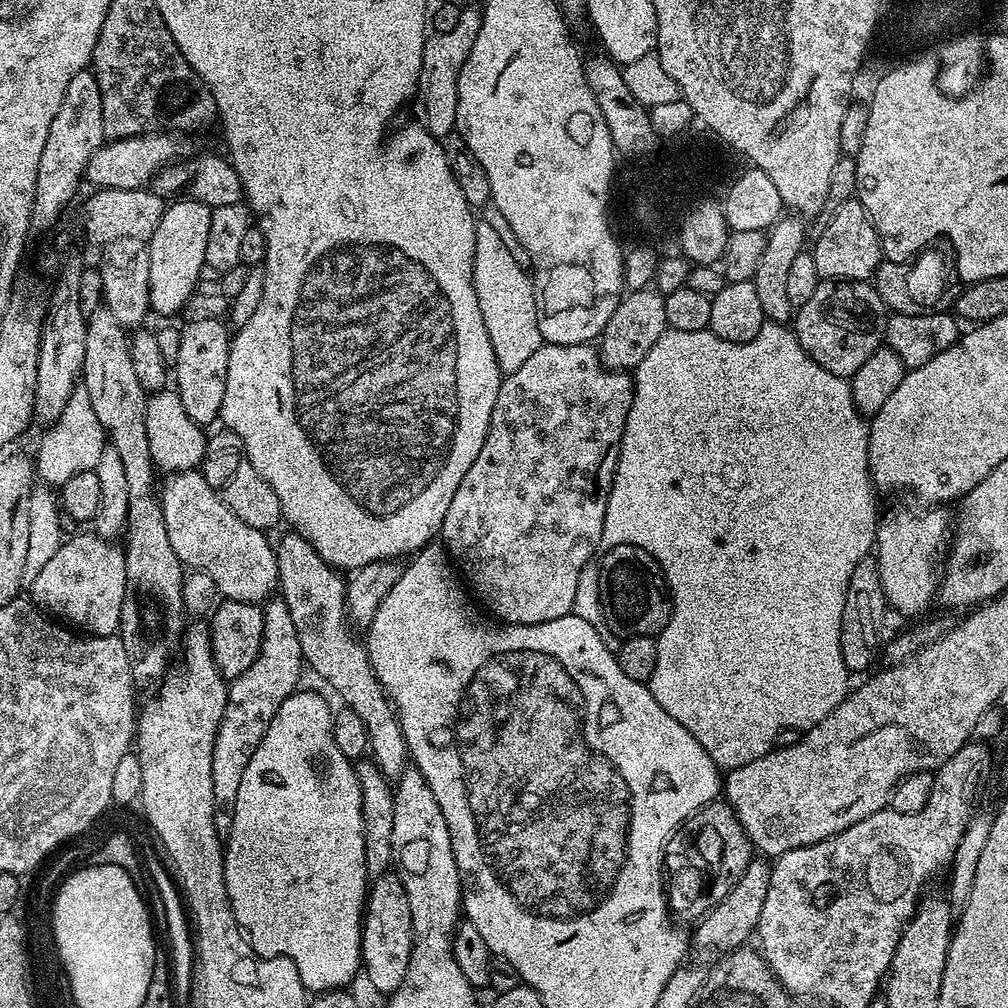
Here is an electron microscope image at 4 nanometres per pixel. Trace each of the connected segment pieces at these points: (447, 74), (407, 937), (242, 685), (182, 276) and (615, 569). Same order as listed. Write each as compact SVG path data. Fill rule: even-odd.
M479 7L467 8L461 11L458 26L441 36L432 34L425 39L424 53L422 54L422 70L418 85L418 100L424 103L424 117L422 123L431 136L447 138L456 132L458 118L458 74L470 58L470 50L474 40L478 38L480 18L482 12Z
M389 870L371 881L366 894L364 918L360 930L360 963L362 976L376 992L391 994L402 986L406 970L410 966L410 954L414 944L414 922L410 914L410 898L406 898L406 886L395 871Z
M269 599L263 609L264 633L260 653L258 658L254 658L254 666L250 666L250 670L229 683L226 710L218 726L214 756L210 762L214 802L217 806L214 826L222 842L227 841L232 829L231 809L238 798L242 774L246 774L246 766L250 766L250 758L254 758L254 750L258 750L258 742L262 742L270 722L274 722L278 706L282 706L282 702L286 702L286 698L301 687L300 671L306 668L302 646L298 642L298 630L294 630L294 621L290 618L290 610L284 599Z
M187 198L173 199L165 207L162 222L158 222L154 234L146 241L146 257L150 266L149 302L153 313L172 316L184 303L185 307L193 299L196 283L206 272L204 259L212 211L202 202Z
M623 544L607 549L598 560L598 571L600 573L600 613L605 618L606 626L616 635L617 638L630 636L651 636L660 635L660 631L666 627L672 616L672 598L668 591L668 583L664 581L664 571L660 564L646 550L638 546Z

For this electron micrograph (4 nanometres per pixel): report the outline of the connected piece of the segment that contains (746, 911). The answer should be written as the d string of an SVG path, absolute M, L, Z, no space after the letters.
M753 858L746 866L742 878L734 882L724 897L713 903L706 915L699 921L700 926L692 934L692 944L700 950L716 950L727 954L743 947L752 938L762 918L762 906L766 903L766 890L770 890L772 864L764 858Z

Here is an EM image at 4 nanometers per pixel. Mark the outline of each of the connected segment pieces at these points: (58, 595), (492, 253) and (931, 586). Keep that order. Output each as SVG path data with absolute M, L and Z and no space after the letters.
M90 532L88 536L80 533L73 535L61 544L57 554L44 566L34 582L30 585L30 598L43 611L66 621L75 627L95 636L112 636L120 629L121 606L128 599L125 558L123 549L111 541Z
M483 218L476 221L476 245L474 246L474 288L478 294L478 306L482 306L482 322L486 322L486 334L490 334L490 346L494 346L494 358L498 362L501 373L507 374L523 366L526 358L534 354L541 346L538 330L538 314L536 313L536 290L529 269L518 266L498 238L498 233Z
M932 506L928 512L911 512L908 508L892 508L888 513L879 517L876 526L876 543L874 545L874 559L880 577L882 590L889 609L901 612L904 616L916 616L931 606L932 600L938 596L938 581L942 575L942 557L948 551L950 543L950 516L944 513L940 506Z

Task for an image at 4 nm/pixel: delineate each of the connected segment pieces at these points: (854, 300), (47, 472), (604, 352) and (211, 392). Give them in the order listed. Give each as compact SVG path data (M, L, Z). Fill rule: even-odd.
M821 280L818 290L794 312L794 331L802 350L830 374L851 378L885 343L886 301L871 283L862 280Z
M77 386L72 391L72 396L66 402L62 414L57 420L51 421L48 433L40 440L40 449L34 455L34 472L37 477L40 476L48 484L59 486L65 484L74 474L91 472L95 469L98 458L102 458L102 450L106 447L106 433L104 428L98 422L98 414L94 414L94 406L90 406L90 398L82 386Z
M649 286L637 292L621 295L614 314L610 314L610 322L606 322L604 332L598 338L598 351L604 367L613 372L631 373L650 354L654 342L669 331L666 322L666 302L664 296Z
M200 318L197 324L183 325L180 328L182 347L174 365L174 391L180 396L182 405L194 423L208 426L221 419L226 394L226 374L228 359L232 349L230 328L220 318ZM228 328L229 332L228 332Z

